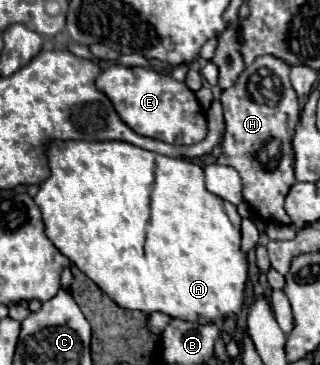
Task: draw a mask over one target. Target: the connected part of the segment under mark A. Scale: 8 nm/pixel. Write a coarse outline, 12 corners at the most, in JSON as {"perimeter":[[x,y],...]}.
{"perimeter":[[51,140],[45,234],[121,308],[241,310],[201,166]]}

